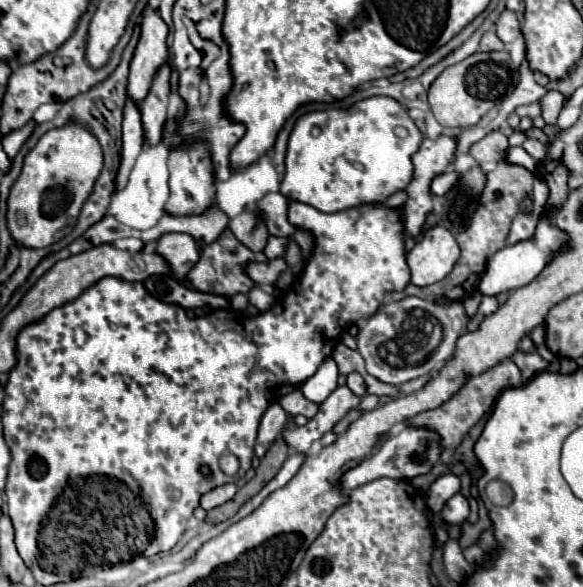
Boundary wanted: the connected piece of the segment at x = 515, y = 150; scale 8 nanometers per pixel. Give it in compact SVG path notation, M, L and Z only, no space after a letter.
M508 147L506 149L506 163L510 165L522 165L530 171L538 171L540 169L540 161L536 161L534 157L530 157L524 147Z

